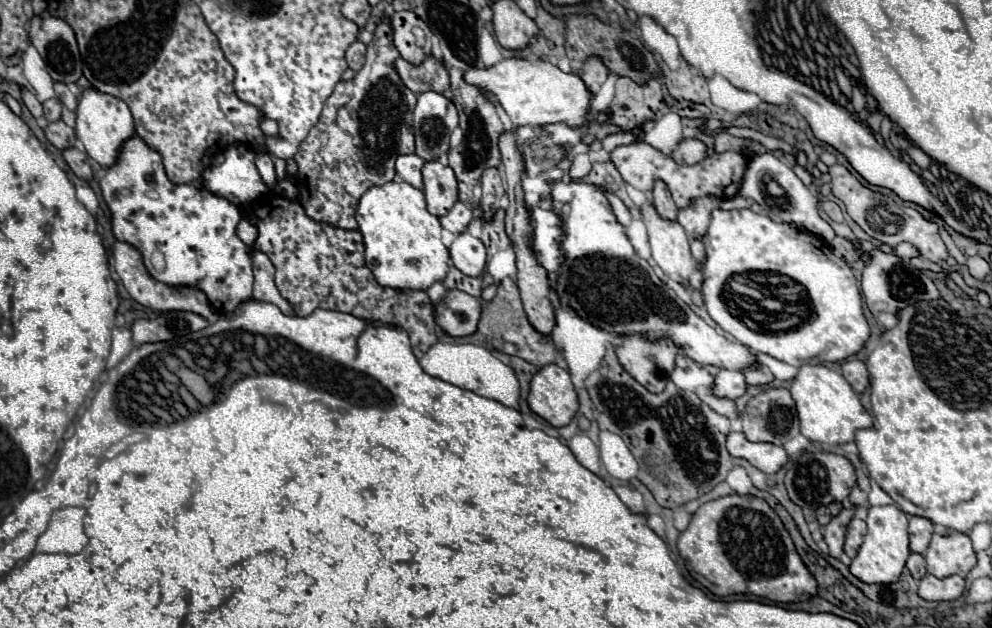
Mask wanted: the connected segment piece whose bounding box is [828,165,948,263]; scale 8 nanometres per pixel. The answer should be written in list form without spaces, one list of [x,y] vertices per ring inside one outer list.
[[[832,165],[828,169],[828,173],[830,173],[830,179],[832,179],[832,193],[834,193],[834,197],[838,197],[844,203],[848,215],[854,219],[854,223],[868,237],[872,237],[872,239],[876,239],[880,243],[886,243],[886,245],[898,245],[902,241],[912,243],[916,247],[918,255],[922,259],[932,261],[932,263],[940,263],[940,261],[948,259],[948,251],[946,251],[946,245],[940,239],[936,223],[926,221],[912,207],[906,207],[906,205],[896,203],[896,201],[890,201],[888,197],[872,193],[870,189],[862,189],[858,179],[854,175],[850,175],[842,165]]]

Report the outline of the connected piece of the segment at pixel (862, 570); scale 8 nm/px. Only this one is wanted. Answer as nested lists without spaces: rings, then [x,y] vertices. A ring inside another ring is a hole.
[[[896,505],[870,507],[868,509],[868,533],[858,555],[850,563],[850,573],[864,583],[896,583],[902,575],[906,559],[910,555],[908,549],[908,517]]]

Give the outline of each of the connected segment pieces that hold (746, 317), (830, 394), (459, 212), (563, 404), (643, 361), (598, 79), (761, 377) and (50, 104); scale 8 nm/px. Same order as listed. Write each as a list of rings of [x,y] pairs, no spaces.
[[[716,209],[702,243],[706,247],[706,263],[700,265],[706,311],[724,331],[754,353],[766,353],[800,367],[806,359],[840,362],[864,347],[870,327],[862,313],[858,281],[848,263],[836,257],[818,237],[788,223],[774,223],[750,209]]]
[[[802,365],[800,373],[794,377],[790,393],[796,401],[800,431],[806,439],[826,443],[826,445],[844,445],[854,441],[858,429],[868,429],[872,425],[870,413],[862,407],[858,395],[848,385],[848,381],[824,367],[824,365]]]
[[[456,201],[456,205],[450,209],[450,213],[440,217],[442,227],[448,229],[452,235],[464,233],[468,229],[470,221],[472,221],[472,209],[462,201]]]
[[[544,365],[532,377],[528,405],[550,425],[568,425],[578,411],[578,395],[568,371],[558,365]]]
[[[644,333],[620,335],[620,345],[616,345],[616,355],[620,365],[650,393],[662,393],[672,371],[678,347],[672,339],[662,337],[658,341],[648,341]]]
[[[590,57],[590,61],[586,61],[586,65],[582,67],[580,77],[582,77],[584,85],[588,87],[588,91],[592,95],[596,95],[600,85],[606,81],[608,73],[606,73],[606,67],[602,65],[602,61],[598,61],[598,57]]]
[[[758,365],[756,369],[748,369],[748,371],[744,371],[744,375],[746,375],[746,381],[750,383],[750,385],[764,385],[764,383],[770,383],[774,377],[772,377],[772,373],[768,371],[768,367],[766,365]]]
[[[50,99],[44,103],[44,117],[48,123],[52,121],[58,121],[60,119],[60,113],[62,113],[62,105],[58,99]]]

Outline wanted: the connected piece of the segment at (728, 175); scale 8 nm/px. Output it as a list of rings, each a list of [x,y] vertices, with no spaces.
[[[632,143],[632,145],[616,147],[610,153],[610,157],[614,157],[614,167],[620,171],[622,179],[640,191],[652,191],[656,179],[664,181],[678,209],[690,207],[692,201],[698,197],[716,197],[716,199],[736,197],[748,165],[748,159],[740,153],[716,153],[716,155],[708,155],[704,161],[696,165],[684,167],[678,165],[670,155],[664,155],[654,147],[650,147],[648,143]]]

